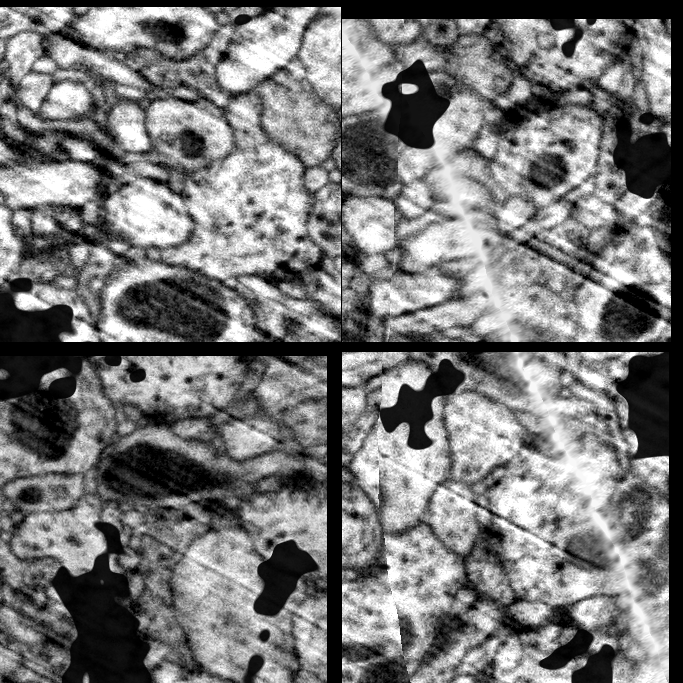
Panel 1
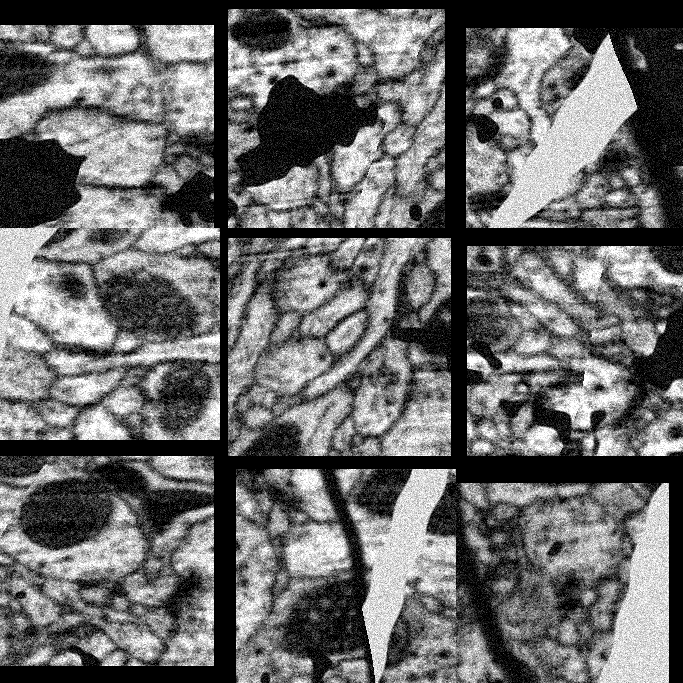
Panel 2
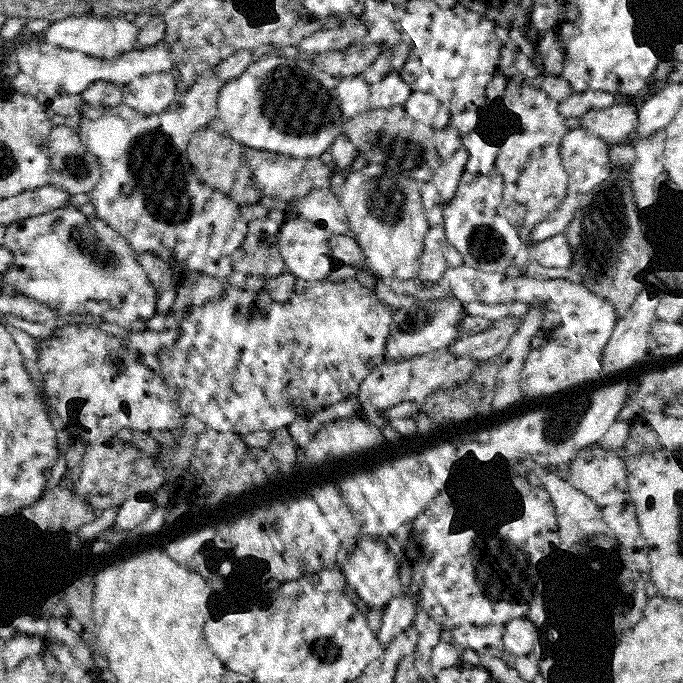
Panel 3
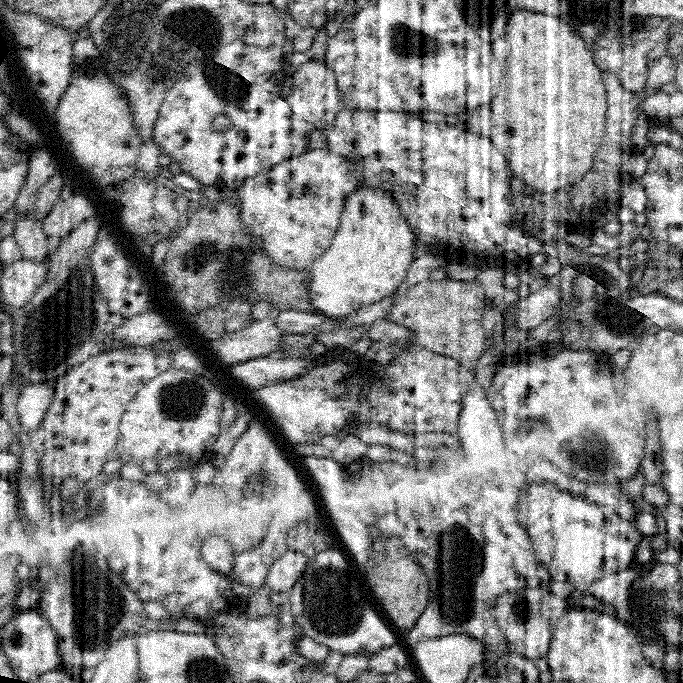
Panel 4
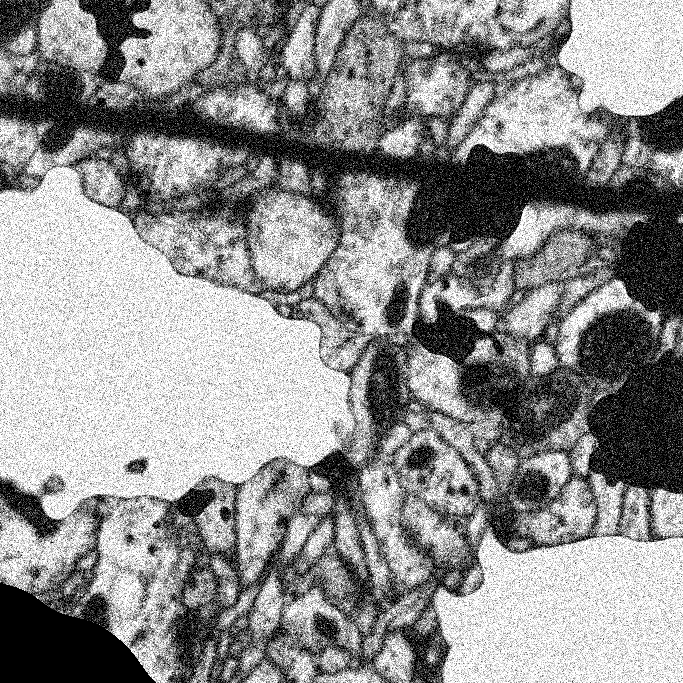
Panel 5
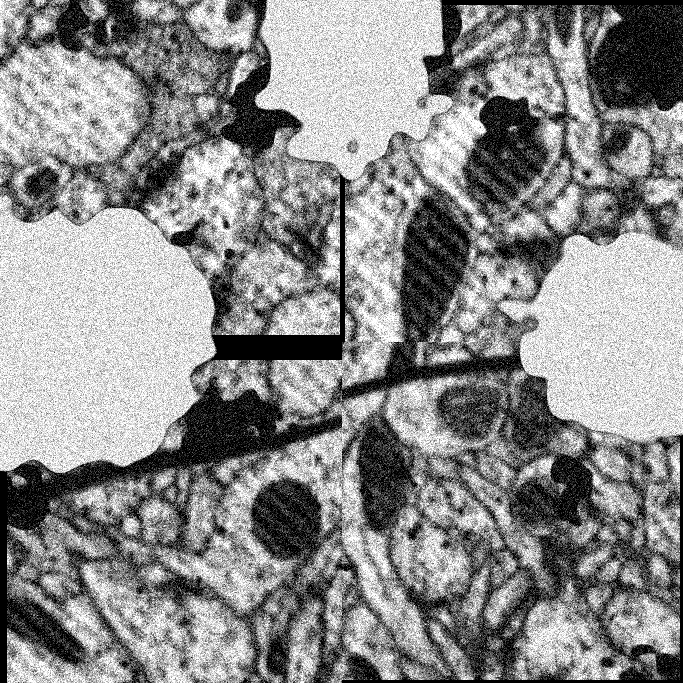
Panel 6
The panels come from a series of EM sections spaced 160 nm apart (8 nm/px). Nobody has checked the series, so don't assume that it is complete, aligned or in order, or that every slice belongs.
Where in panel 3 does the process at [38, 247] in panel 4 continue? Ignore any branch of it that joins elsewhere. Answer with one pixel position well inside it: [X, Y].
[668, 339]

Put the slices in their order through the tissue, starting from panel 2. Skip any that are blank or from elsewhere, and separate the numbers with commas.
2, 6, 5, 3, 4, 1

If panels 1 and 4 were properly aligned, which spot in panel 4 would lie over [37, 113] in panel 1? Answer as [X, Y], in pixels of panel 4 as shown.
[652, 677]

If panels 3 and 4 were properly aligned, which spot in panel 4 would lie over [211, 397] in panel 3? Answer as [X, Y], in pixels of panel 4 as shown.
[452, 382]

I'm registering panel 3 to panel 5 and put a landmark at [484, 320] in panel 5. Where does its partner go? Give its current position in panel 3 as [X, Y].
[340, 239]

